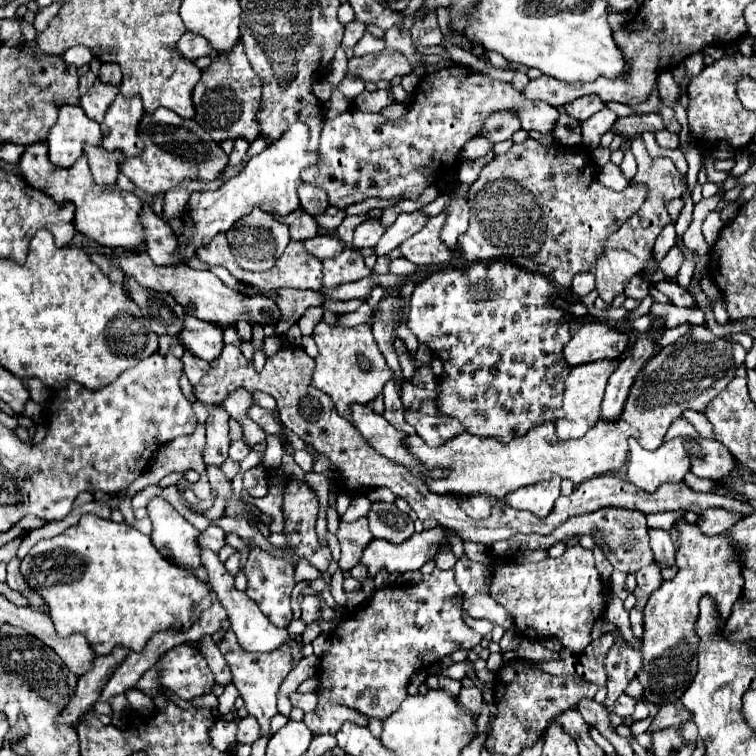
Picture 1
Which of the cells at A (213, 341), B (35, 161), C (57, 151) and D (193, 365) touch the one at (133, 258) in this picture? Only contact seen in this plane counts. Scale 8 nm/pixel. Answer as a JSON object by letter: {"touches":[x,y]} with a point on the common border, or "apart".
{"A":{"touches":[206,321]},"B":{"touches":[132,250]},"C":"apart","D":"apart"}

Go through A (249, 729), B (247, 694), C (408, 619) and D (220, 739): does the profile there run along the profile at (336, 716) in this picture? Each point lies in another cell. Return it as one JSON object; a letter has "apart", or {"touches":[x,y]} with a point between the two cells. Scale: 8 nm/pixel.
{"A":"apart","B":"apart","C":{"touches":[344,705]},"D":"apart"}

